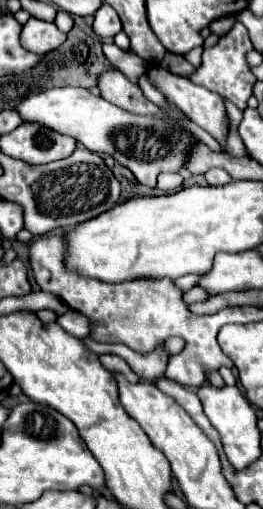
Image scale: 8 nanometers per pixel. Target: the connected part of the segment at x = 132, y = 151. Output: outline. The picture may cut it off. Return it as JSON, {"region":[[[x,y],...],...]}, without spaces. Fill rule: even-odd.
{"region":[[[58,87],[58,89],[48,89],[44,93],[28,97],[28,101],[20,103],[16,109],[24,121],[36,121],[36,123],[42,123],[42,125],[58,131],[58,133],[70,135],[78,143],[82,143],[88,151],[112,155],[120,165],[124,165],[126,169],[130,169],[134,173],[134,177],[138,179],[140,185],[148,185],[148,187],[156,185],[156,177],[160,173],[164,173],[164,171],[178,173],[180,169],[184,169],[184,157],[188,157],[188,145],[192,145],[192,141],[196,141],[196,137],[192,133],[188,133],[188,129],[184,125],[188,117],[170,101],[168,101],[168,109],[162,111],[162,115],[164,115],[162,119],[136,117],[136,115],[104,101],[102,97],[90,95],[86,89]],[[162,147],[170,147],[170,153],[166,157],[158,155],[158,151]]]}

